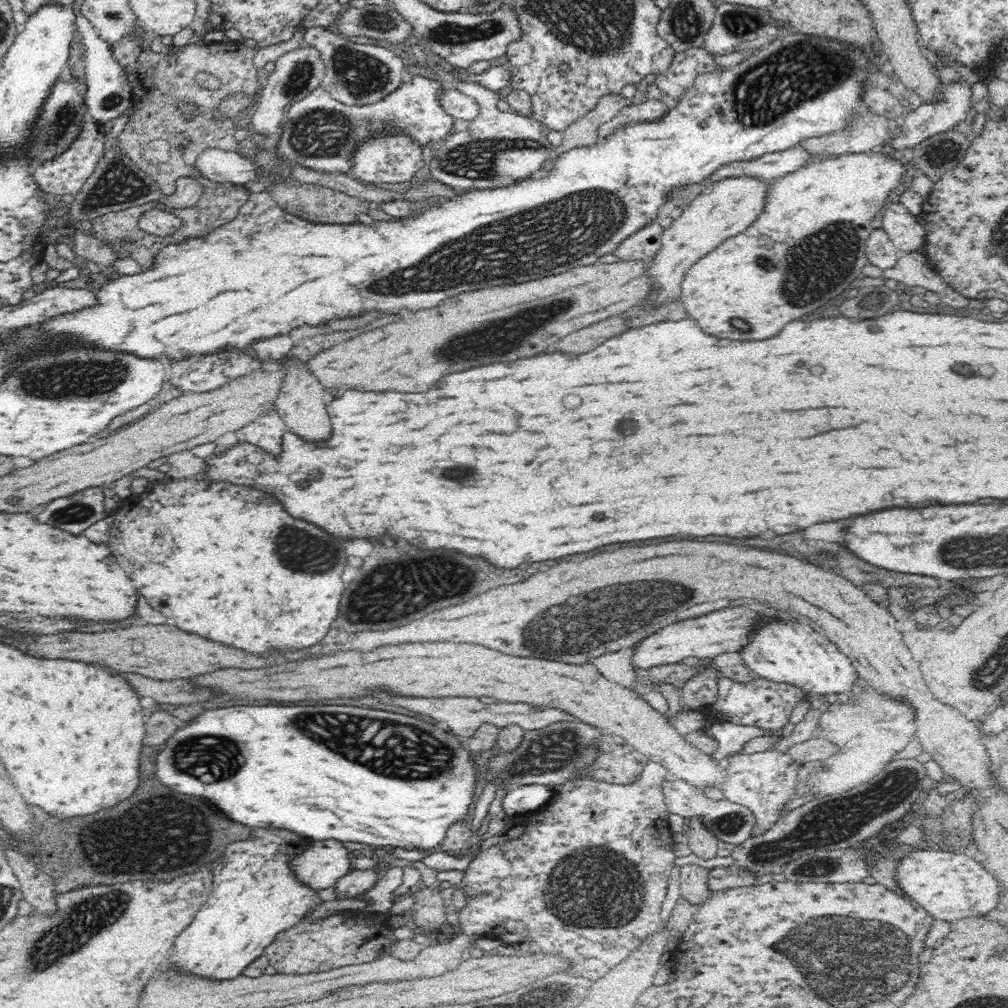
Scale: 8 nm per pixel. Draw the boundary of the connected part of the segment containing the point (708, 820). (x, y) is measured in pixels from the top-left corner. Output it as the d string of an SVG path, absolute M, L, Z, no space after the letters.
M690 786L690 816L702 818L704 825L720 840L735 845L750 837L756 824L756 820L746 807L732 804L728 800L714 802L700 794L694 796L692 786Z

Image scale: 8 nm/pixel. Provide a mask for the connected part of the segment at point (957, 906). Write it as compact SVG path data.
M920 845L913 847L909 853L899 855L893 869L894 882L906 899L919 904L936 920L951 923L968 916L986 914L986 910L999 908L1003 889L998 886L999 880L994 880L993 874L982 868L983 864L976 864L968 856L968 852L956 854L935 847L926 850Z

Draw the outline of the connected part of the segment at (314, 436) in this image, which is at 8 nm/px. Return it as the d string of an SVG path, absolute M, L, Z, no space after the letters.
M285 357L279 362L288 362L288 364L282 364L284 370L286 370L286 366L290 366L288 376L284 376L282 382L278 402L275 403L277 413L288 426L288 432L300 436L304 442L316 442L316 444L326 442L332 436L332 424L328 420L328 412L326 412L326 404L324 404L324 388L318 384L314 376L310 376L310 373L306 372L305 368L302 370L300 366L296 366L293 358Z

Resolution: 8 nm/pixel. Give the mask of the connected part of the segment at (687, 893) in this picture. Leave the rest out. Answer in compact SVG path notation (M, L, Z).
M685 864L679 867L678 883L682 886L682 896L696 905L706 902L712 892L708 891L709 869L696 864Z

